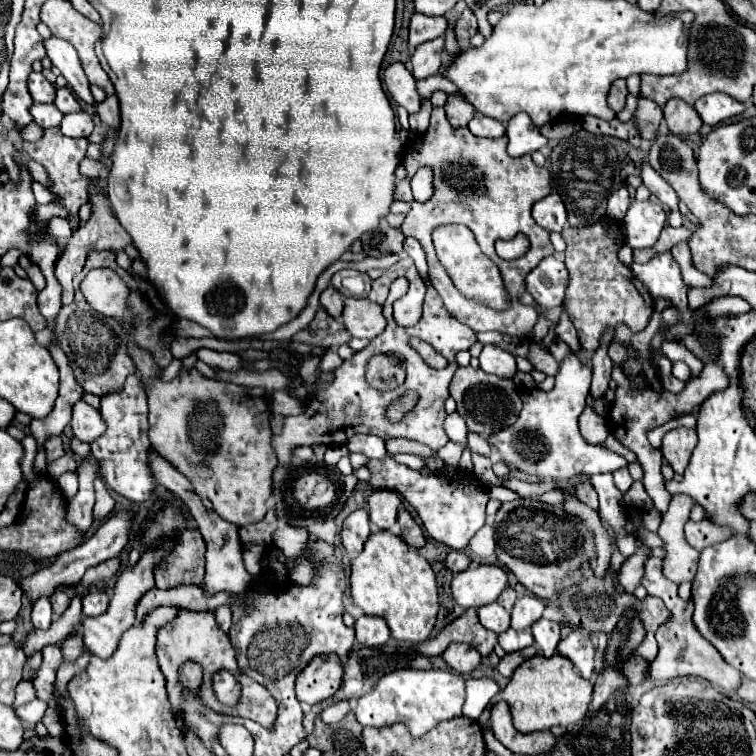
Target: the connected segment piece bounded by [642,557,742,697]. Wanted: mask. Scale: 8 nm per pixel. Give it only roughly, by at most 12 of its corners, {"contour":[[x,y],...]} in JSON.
{"contour":[[650,557],[642,585],[670,617],[656,631],[646,681],[696,675],[727,697],[742,681],[700,635],[692,603]]}

